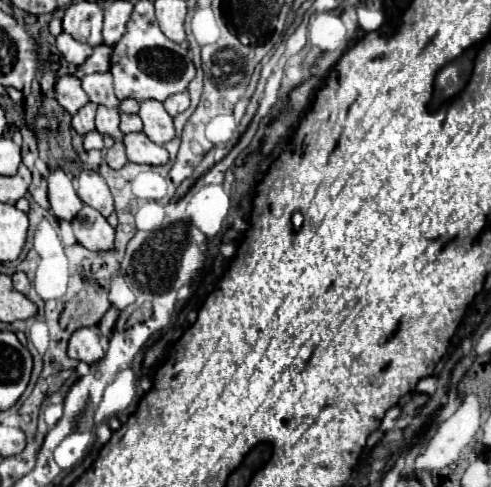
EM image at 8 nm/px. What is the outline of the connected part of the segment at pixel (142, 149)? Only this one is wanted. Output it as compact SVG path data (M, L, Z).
M144 133L124 135L124 147L126 147L126 157L132 163L146 163L146 165L168 163L168 151L162 145L152 143Z

